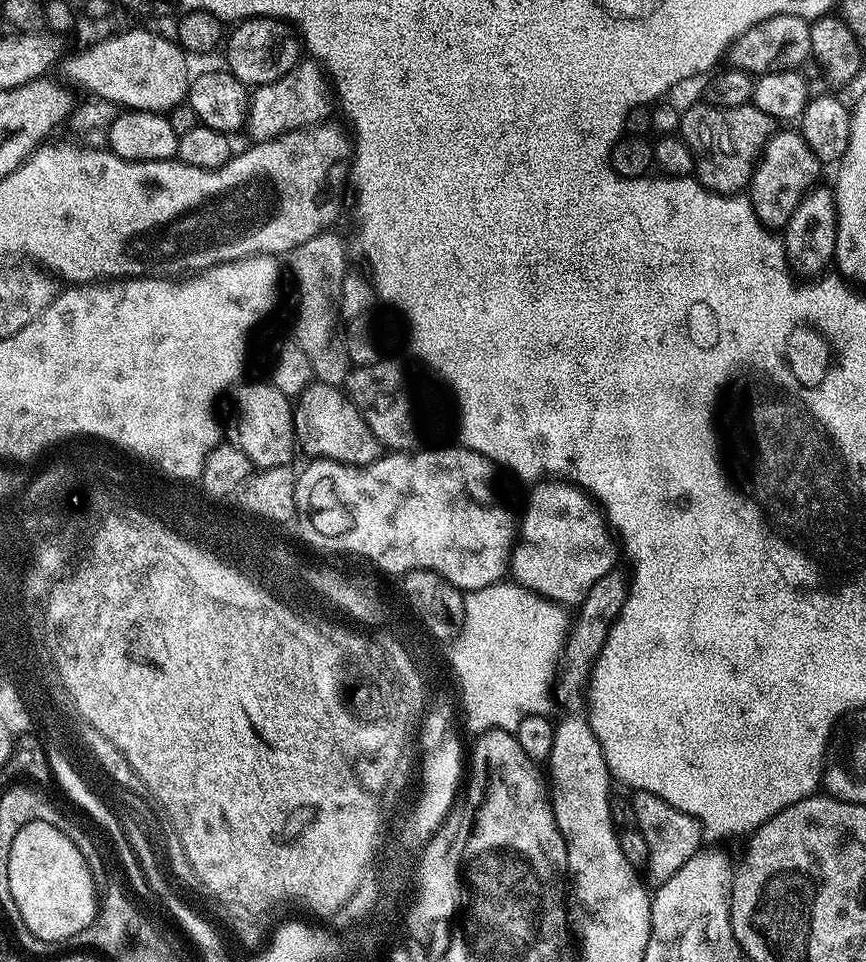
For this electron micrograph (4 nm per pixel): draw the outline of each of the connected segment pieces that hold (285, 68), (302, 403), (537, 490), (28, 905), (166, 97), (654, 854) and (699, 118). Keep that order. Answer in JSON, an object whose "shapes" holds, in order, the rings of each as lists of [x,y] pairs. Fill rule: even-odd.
{"shapes":[[[[254,16],[239,21],[233,28],[236,29],[233,32],[231,29],[227,33],[226,47],[223,49],[224,56],[228,59],[226,68],[245,86],[259,86],[274,82],[285,76],[302,59],[302,44],[297,33],[279,18]]],[[[313,382],[308,389],[300,393],[294,404],[292,421],[296,427],[296,442],[301,453],[305,452],[308,458],[325,458],[337,460],[343,464],[373,464],[382,455],[382,445],[379,438],[372,433],[364,415],[357,410],[355,404],[348,399],[347,395],[335,384],[322,384]]],[[[559,478],[541,479],[531,488],[524,517],[518,520],[511,579],[561,606],[579,606],[590,594],[590,586],[617,563],[618,544],[613,529],[600,505],[584,489]]],[[[41,820],[30,822],[14,834],[14,842],[6,854],[8,883],[16,916],[38,940],[66,942],[74,934],[86,930],[98,911],[98,897],[91,870],[74,844],[62,830]]],[[[132,28],[70,57],[64,72],[69,81],[82,84],[93,97],[101,96],[128,110],[166,114],[174,106],[185,103],[190,83],[187,59],[175,39],[167,40],[144,28]]],[[[636,792],[631,797],[631,801],[636,815],[635,827],[642,834],[642,838],[646,838],[648,847],[646,871],[649,877],[647,876],[647,879],[649,881],[652,879],[653,885],[659,886],[670,878],[674,878],[674,874],[678,874],[678,870],[686,866],[688,859],[695,852],[701,851],[702,829],[695,818],[649,792]]],[[[699,102],[693,108],[683,109],[680,117],[678,135],[686,142],[694,158],[694,176],[709,192],[718,192],[722,196],[740,194],[748,187],[752,179],[752,169],[756,167],[768,140],[774,131],[774,121],[770,114],[762,114],[751,102],[737,108],[713,108],[707,103]]]]}

